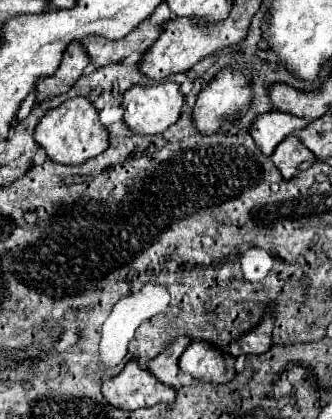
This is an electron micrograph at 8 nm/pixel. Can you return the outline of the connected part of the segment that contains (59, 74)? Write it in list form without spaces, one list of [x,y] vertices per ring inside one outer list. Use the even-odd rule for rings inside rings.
[[[72,42],[66,48],[62,64],[54,72],[54,76],[38,80],[38,84],[36,84],[36,104],[42,104],[42,102],[46,102],[54,96],[68,92],[74,86],[74,82],[82,76],[86,66],[88,66],[88,62],[86,62],[86,54],[82,52],[80,42]]]

